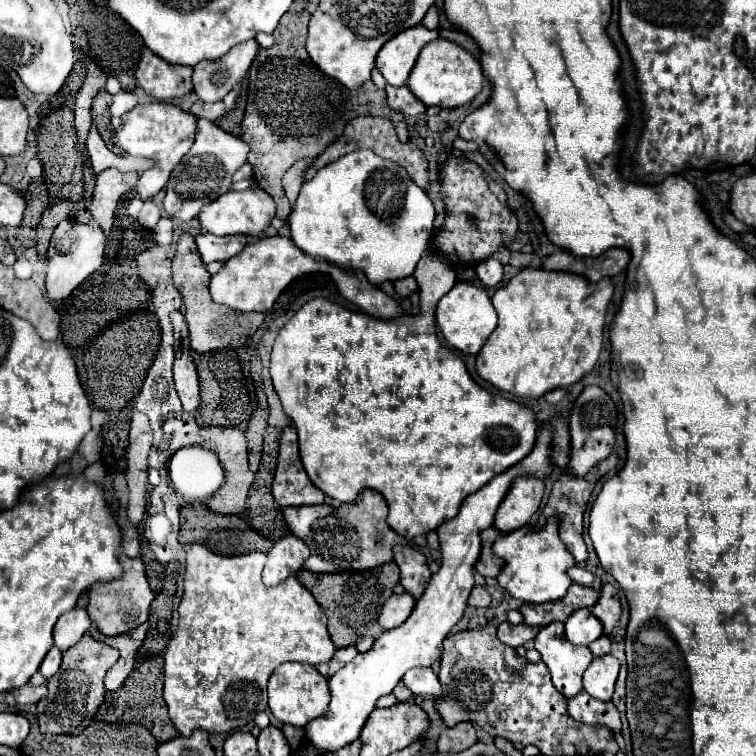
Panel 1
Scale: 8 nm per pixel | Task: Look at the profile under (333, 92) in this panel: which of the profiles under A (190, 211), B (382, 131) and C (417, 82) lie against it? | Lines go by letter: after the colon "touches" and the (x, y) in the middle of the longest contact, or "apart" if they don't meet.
A: touches (247, 145)
B: touches (348, 122)
C: apart

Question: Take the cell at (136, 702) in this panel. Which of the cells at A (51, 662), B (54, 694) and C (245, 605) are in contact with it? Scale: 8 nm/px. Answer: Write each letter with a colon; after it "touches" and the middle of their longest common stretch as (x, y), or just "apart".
A: apart
B: touches (100, 705)
C: touches (164, 699)

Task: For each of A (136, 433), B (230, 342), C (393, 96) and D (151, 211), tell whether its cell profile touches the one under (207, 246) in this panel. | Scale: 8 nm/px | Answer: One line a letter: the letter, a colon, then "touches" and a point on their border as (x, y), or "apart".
A: apart
B: touches (198, 251)
C: apart
D: apart

